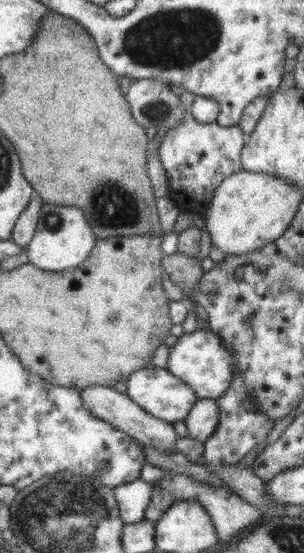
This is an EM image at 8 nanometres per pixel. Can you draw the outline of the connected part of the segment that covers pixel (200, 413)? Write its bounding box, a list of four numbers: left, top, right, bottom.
[183,399,218,442]

